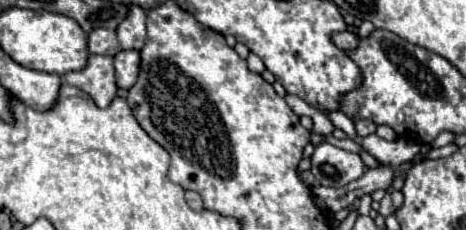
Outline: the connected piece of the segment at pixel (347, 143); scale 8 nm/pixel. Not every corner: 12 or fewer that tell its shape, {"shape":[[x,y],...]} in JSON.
{"shape":[[326,136],[326,140],[334,146],[340,146],[350,152],[364,152],[364,148],[352,140],[336,140],[334,136]]}

